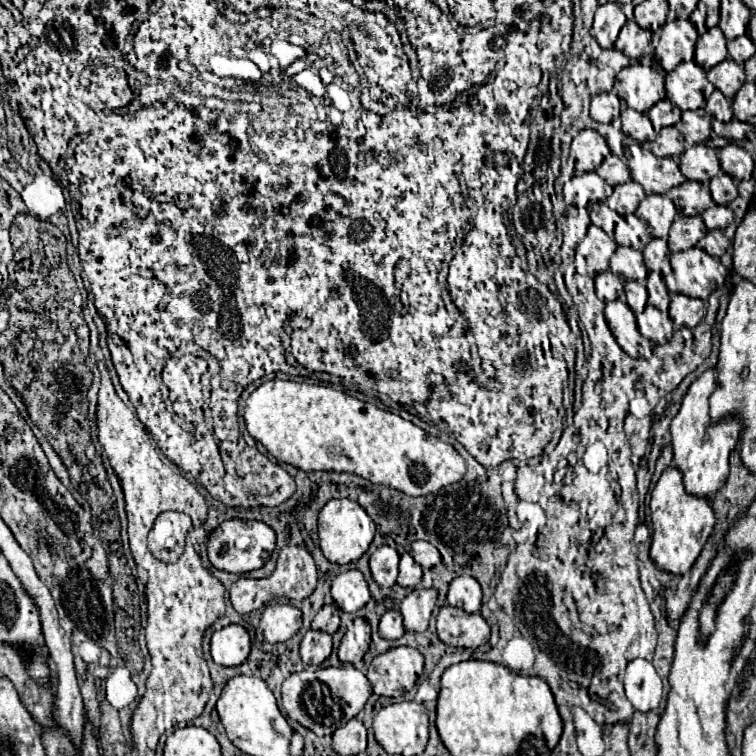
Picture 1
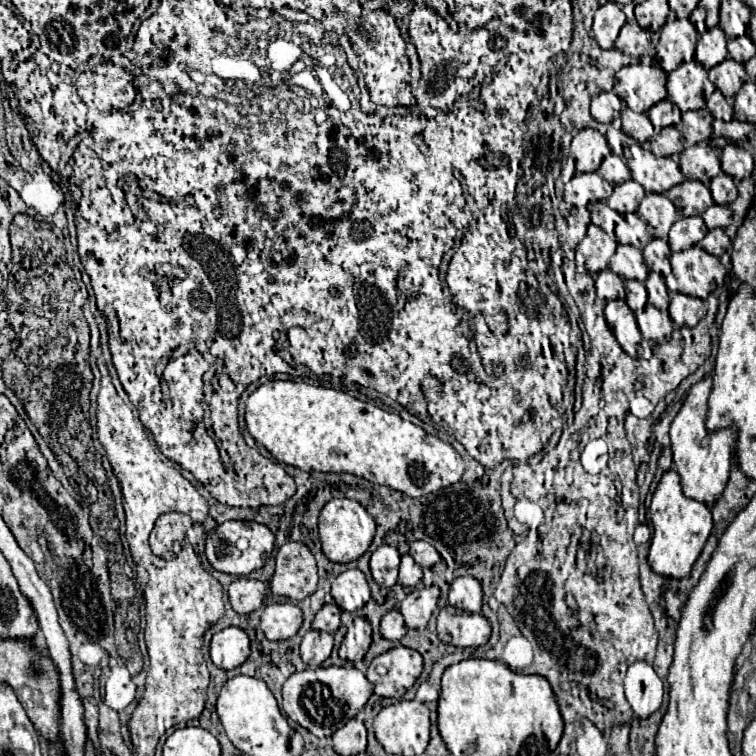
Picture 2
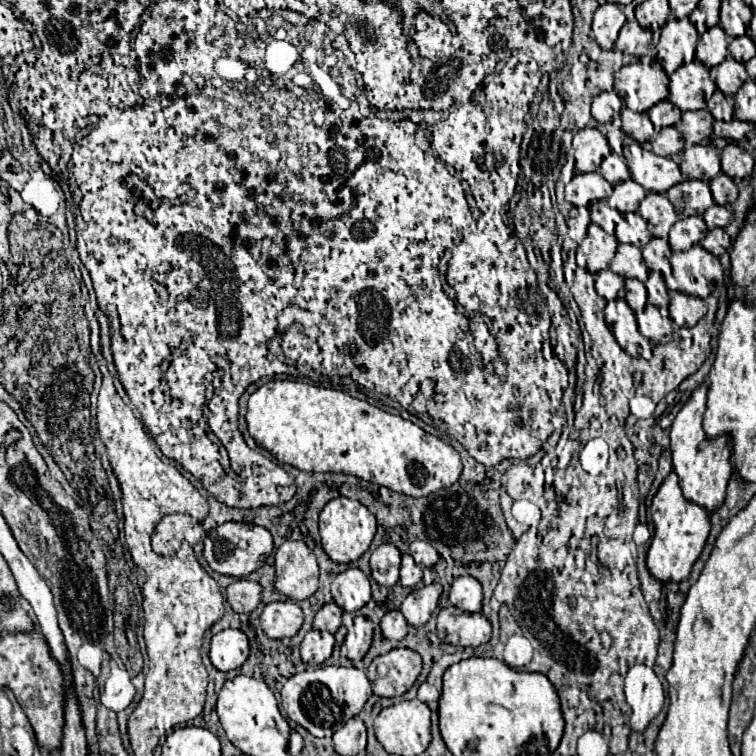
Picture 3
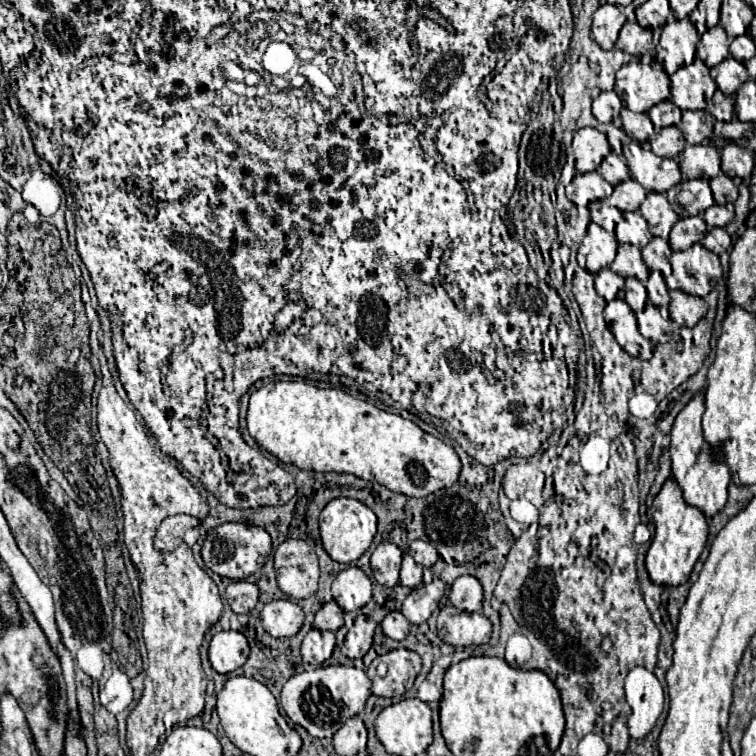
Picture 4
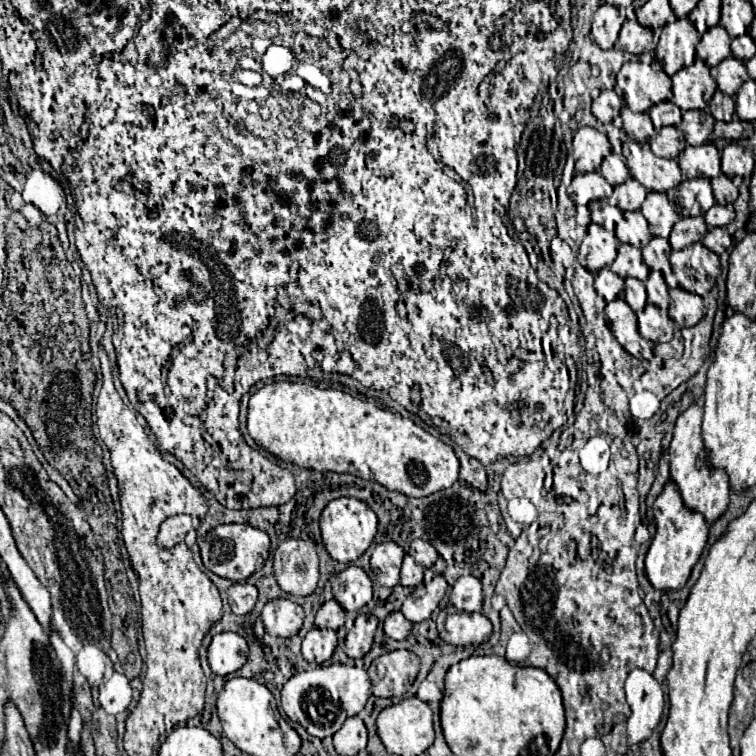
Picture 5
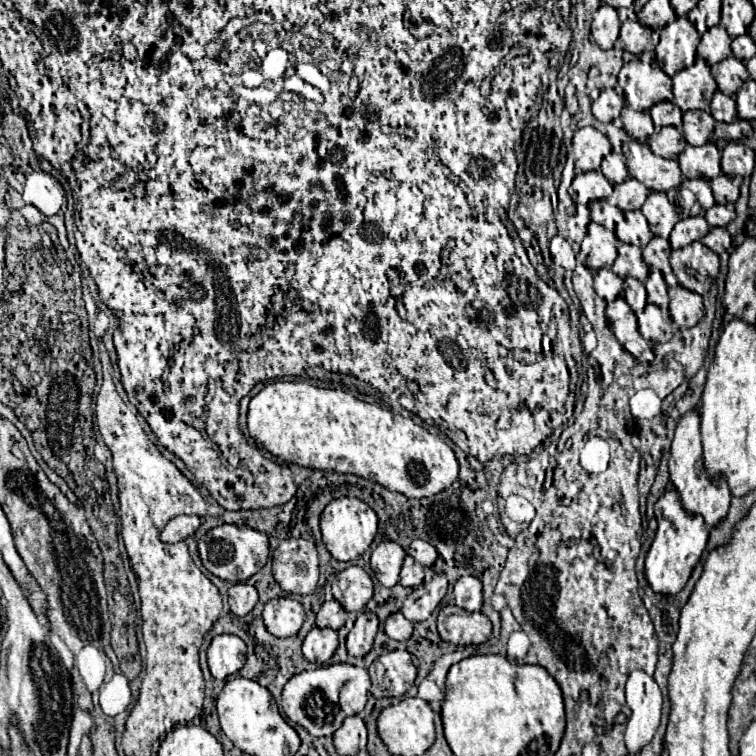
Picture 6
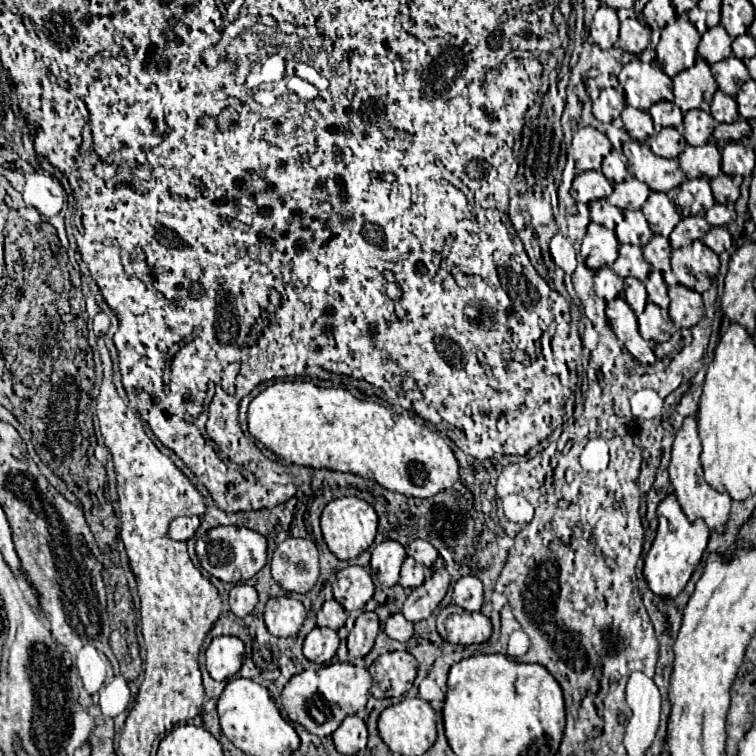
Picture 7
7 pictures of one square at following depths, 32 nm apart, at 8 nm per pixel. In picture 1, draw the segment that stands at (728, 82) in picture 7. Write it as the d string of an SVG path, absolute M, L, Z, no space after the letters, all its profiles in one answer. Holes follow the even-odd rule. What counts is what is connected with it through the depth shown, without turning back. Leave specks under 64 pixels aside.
M726 58L724 62L716 64L710 72L708 72L708 80L712 80L712 84L726 96L732 98L740 86L746 82L746 74L744 70L730 58Z

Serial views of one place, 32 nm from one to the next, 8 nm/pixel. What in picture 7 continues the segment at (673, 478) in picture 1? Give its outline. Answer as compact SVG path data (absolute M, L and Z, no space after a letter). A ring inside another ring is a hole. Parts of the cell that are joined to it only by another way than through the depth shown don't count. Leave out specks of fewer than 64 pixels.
M668 494L658 504L656 514L658 514L658 532L656 532L656 538L652 542L650 552L646 554L644 578L646 578L652 592L656 592L658 596L674 598L676 594L680 594L680 590L686 586L692 572L700 564L702 554L704 554L706 544L708 544L710 530L702 518L698 518L696 522L690 522L686 518L686 514L682 512L674 494Z

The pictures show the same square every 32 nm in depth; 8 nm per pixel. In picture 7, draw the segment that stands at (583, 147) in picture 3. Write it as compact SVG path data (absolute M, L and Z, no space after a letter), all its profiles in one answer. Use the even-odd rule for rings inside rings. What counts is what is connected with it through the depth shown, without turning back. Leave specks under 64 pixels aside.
M592 126L580 128L574 134L572 140L572 150L574 150L574 158L576 158L576 170L578 172L586 172L586 170L600 170L600 164L604 160L604 156L610 154L612 144L606 138L606 134L598 132Z

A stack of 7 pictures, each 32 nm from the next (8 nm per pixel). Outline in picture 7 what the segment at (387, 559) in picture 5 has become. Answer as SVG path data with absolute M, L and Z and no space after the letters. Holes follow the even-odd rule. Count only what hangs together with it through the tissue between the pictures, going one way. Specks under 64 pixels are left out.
M386 540L382 544L376 544L372 550L372 572L376 574L378 582L384 586L394 586L400 578L400 568L406 558L406 550L402 544L394 540Z

